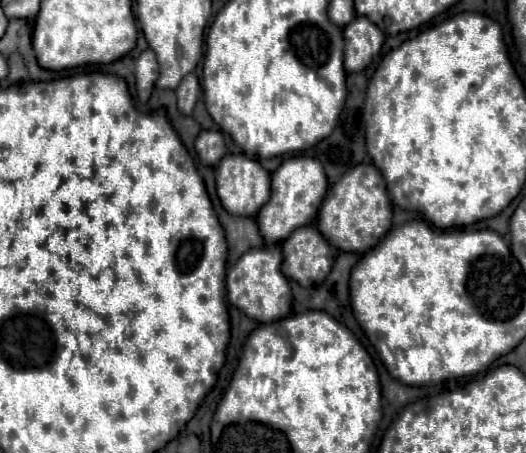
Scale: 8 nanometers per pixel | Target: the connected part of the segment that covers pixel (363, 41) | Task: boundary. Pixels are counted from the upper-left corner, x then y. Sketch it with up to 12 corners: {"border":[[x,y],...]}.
{"border":[[365,16],[343,28],[345,70],[361,72],[385,34]]}

